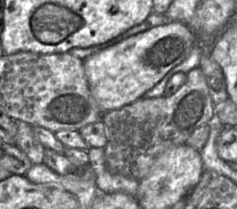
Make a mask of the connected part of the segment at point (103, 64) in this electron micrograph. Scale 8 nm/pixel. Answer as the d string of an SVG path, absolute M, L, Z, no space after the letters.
M171 21L130 36L83 60L92 97L103 113L143 97L172 68L183 62L198 43L197 34L182 22Z

